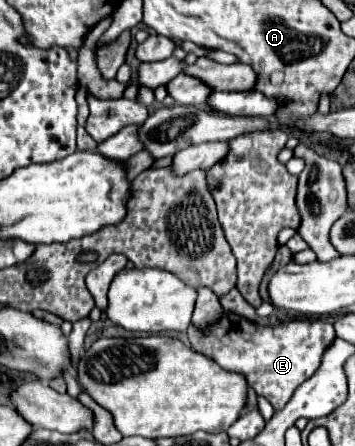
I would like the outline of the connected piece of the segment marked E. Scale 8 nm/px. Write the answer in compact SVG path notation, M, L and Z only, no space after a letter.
M233 313L223 315L207 335L201 335L193 325L189 325L187 335L195 351L207 355L227 371L245 375L249 387L255 389L257 395L267 397L275 409L283 407L295 389L319 369L323 351L327 351L337 337L333 325L327 321L305 319L287 321L277 327L259 327Z

